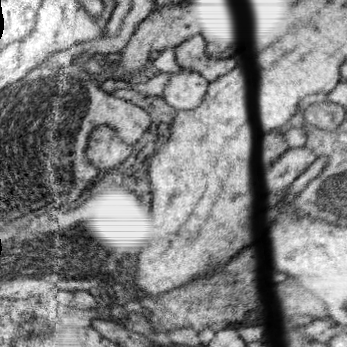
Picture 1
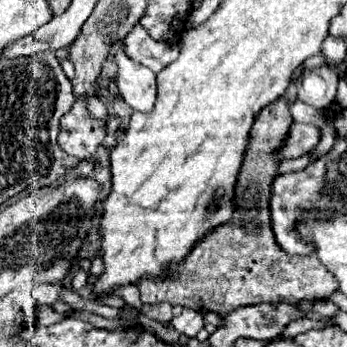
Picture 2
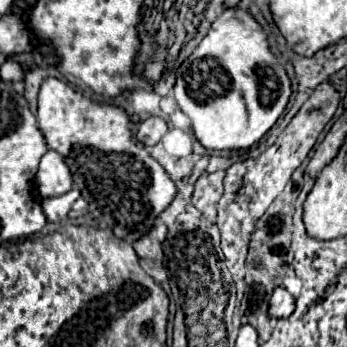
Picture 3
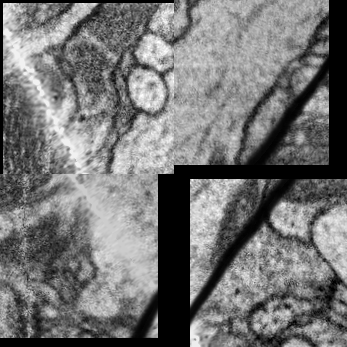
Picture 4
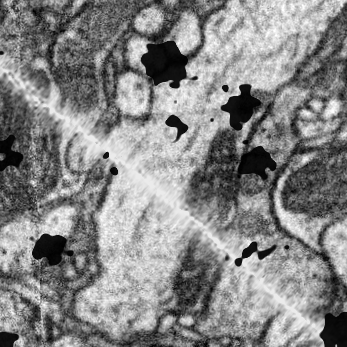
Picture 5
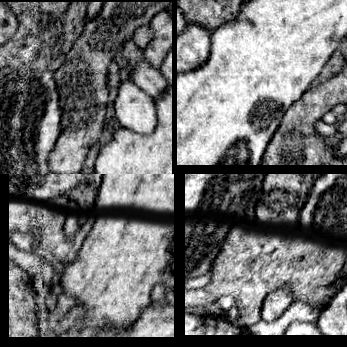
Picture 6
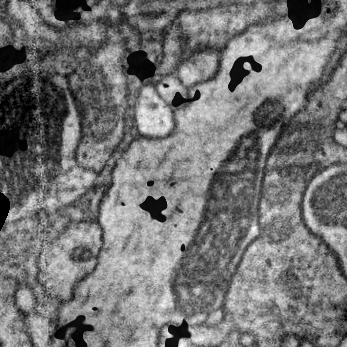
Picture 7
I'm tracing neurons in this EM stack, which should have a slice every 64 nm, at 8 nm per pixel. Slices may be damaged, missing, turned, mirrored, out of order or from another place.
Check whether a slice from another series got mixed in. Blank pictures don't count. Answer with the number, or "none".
3

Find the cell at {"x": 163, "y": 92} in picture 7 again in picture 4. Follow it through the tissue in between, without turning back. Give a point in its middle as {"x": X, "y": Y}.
{"x": 153, "y": 51}

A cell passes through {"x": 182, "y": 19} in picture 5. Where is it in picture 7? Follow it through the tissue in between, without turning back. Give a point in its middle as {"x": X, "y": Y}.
{"x": 203, "y": 65}

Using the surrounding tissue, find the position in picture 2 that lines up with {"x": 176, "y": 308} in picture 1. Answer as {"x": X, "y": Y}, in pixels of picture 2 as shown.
{"x": 152, "y": 283}

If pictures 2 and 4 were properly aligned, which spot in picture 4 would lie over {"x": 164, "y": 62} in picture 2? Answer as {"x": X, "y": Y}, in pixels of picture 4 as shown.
{"x": 170, "y": 61}

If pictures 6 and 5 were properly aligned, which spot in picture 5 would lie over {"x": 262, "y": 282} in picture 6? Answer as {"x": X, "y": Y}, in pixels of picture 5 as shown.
{"x": 264, "y": 316}

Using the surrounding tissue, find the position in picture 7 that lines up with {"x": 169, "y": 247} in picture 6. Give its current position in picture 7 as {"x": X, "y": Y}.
{"x": 177, "y": 287}

